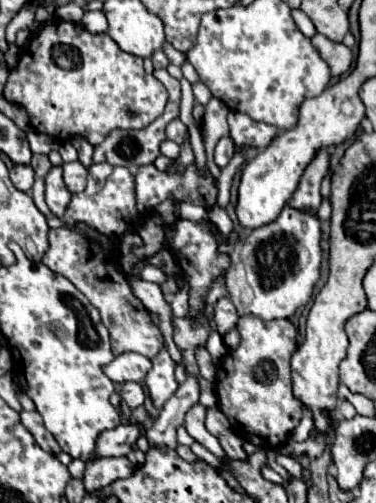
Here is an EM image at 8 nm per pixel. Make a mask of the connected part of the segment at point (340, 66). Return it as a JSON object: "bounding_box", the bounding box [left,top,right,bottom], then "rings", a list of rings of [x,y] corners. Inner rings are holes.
{"bounding_box":[311,34,353,76],"rings":[[[315,34],[311,38],[311,42],[319,50],[319,54],[327,60],[327,64],[331,66],[333,76],[341,76],[351,68],[353,52],[343,42],[329,42],[329,38],[325,38],[323,34]]]}

